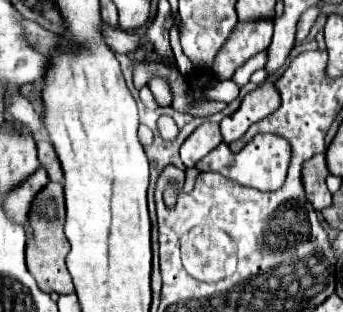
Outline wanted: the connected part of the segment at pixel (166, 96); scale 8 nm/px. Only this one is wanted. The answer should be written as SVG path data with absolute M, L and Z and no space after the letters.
M153 77L149 83L149 89L157 101L157 105L163 109L163 107L169 107L171 101L173 101L173 93L171 93L171 87L169 87L169 81L163 79L163 77Z

